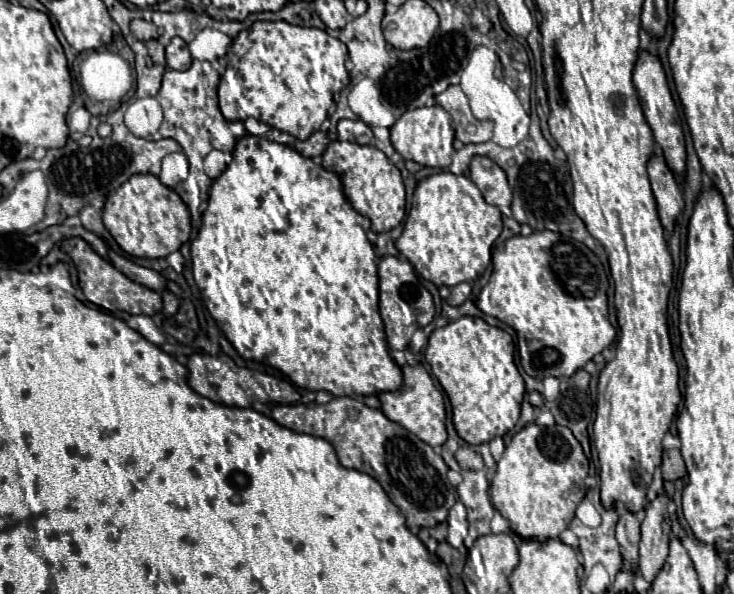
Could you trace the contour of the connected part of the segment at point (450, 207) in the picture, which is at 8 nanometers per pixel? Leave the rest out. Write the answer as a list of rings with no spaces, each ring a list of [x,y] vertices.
[[[437,173],[417,183],[411,211],[395,247],[423,279],[437,287],[453,287],[483,275],[491,263],[491,245],[501,229],[501,211],[485,203],[473,181],[465,175]]]

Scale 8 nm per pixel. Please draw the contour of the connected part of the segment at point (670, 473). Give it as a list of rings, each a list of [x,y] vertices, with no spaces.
[[[665,449],[663,451],[661,473],[663,473],[663,479],[667,479],[667,481],[675,481],[677,477],[685,475],[685,463],[683,463],[679,449]]]

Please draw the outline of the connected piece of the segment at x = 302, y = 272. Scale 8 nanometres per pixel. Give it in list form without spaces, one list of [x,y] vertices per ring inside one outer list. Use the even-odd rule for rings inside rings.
[[[243,135],[237,139],[237,145],[233,149],[233,159],[225,167],[225,171],[213,179],[209,189],[209,203],[203,213],[203,223],[199,227],[197,239],[191,243],[191,263],[193,263],[193,277],[197,287],[203,293],[205,305],[211,313],[211,317],[217,321],[225,337],[231,341],[231,345],[237,349],[237,353],[245,359],[255,359],[261,363],[267,363],[279,371],[283,371],[295,385],[309,389],[309,391],[329,391],[335,397],[361,397],[361,395],[377,395],[381,391],[395,391],[401,387],[401,369],[393,361],[387,349],[383,321],[379,315],[379,279],[377,265],[375,265],[375,251],[373,245],[367,239],[371,221],[357,213],[347,197],[343,195],[341,179],[337,173],[331,173],[323,169],[321,165],[315,165],[309,157],[303,157],[299,151],[295,151],[289,145],[275,143],[267,137],[255,137],[255,135]]]

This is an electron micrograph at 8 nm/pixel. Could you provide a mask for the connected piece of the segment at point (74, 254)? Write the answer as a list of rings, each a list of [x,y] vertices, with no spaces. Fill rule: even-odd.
[[[73,237],[73,239],[67,239],[67,241],[75,241],[75,249],[71,251],[71,259],[77,265],[79,286],[83,289],[87,301],[91,301],[91,303],[95,303],[95,305],[99,305],[107,311],[117,311],[119,309],[119,311],[127,311],[131,315],[149,315],[149,317],[153,317],[155,313],[159,313],[163,309],[161,293],[151,291],[151,289],[131,281],[129,277],[125,277],[109,261],[103,261],[89,247],[89,243],[85,243],[83,239]]]

